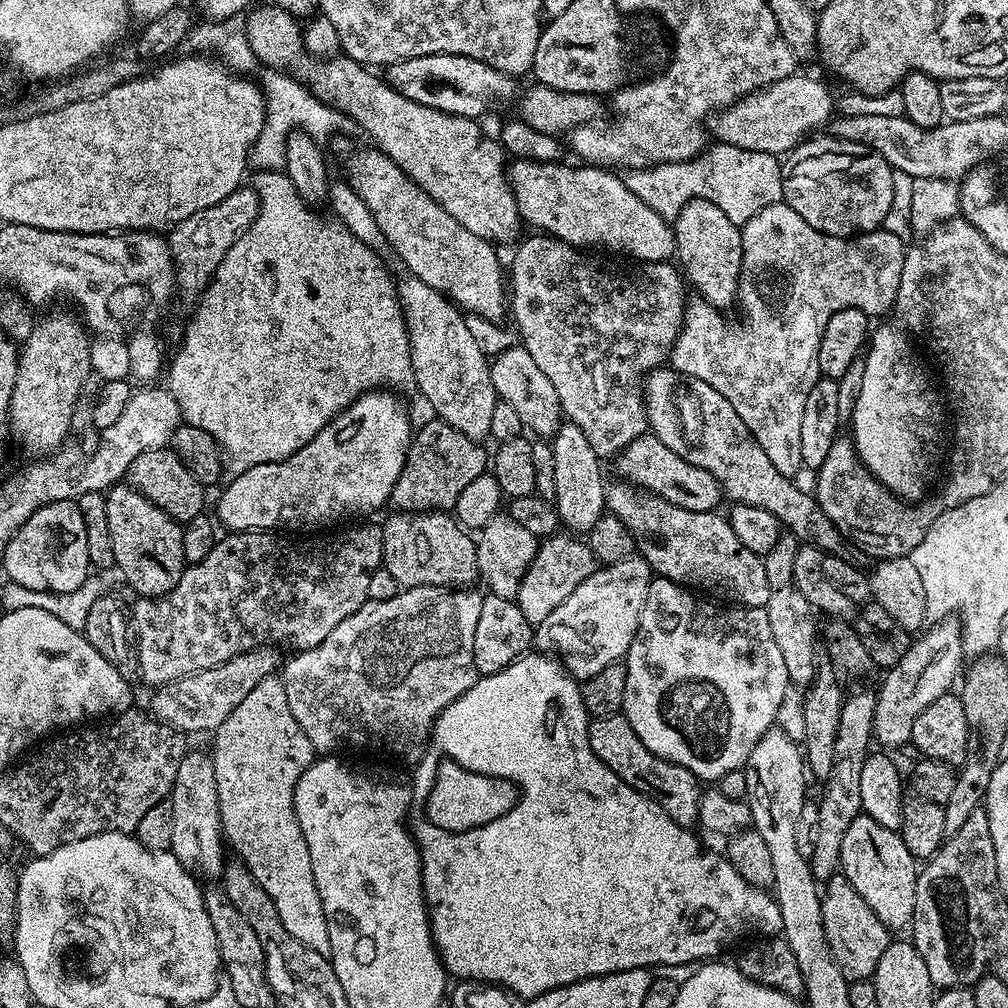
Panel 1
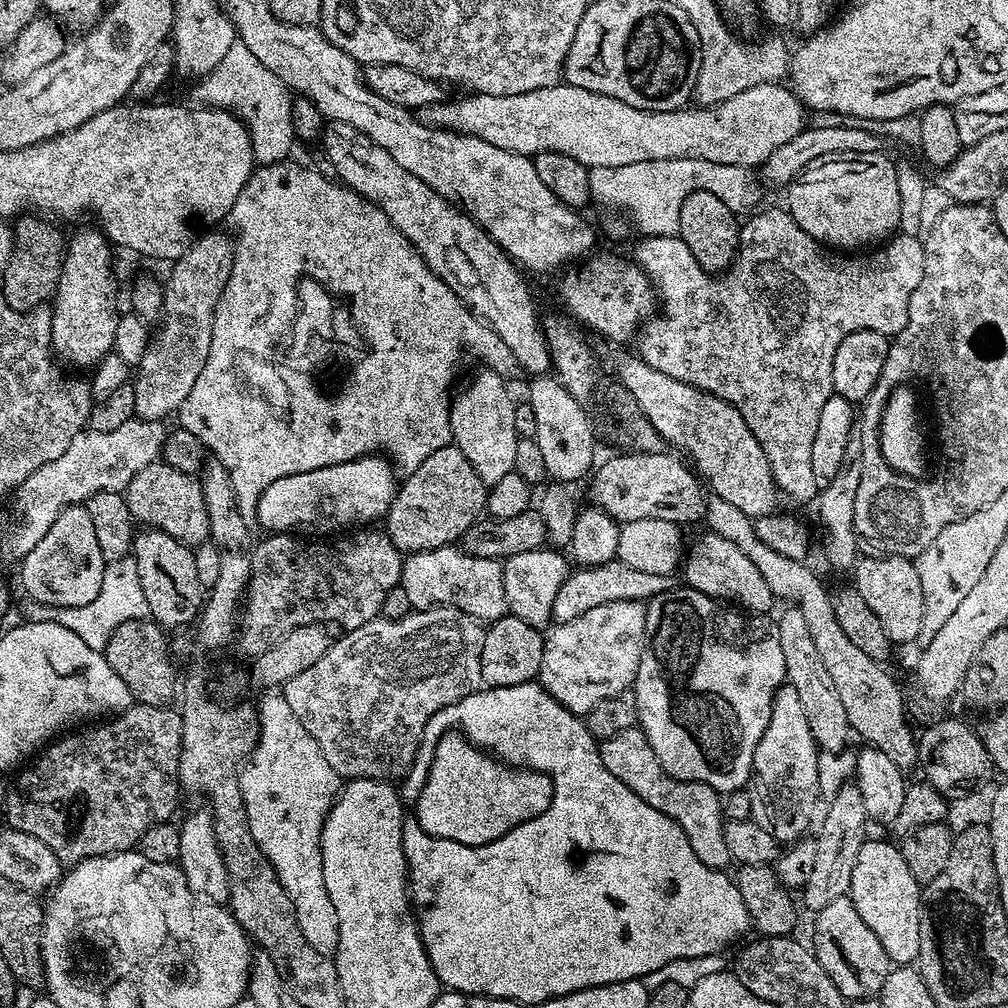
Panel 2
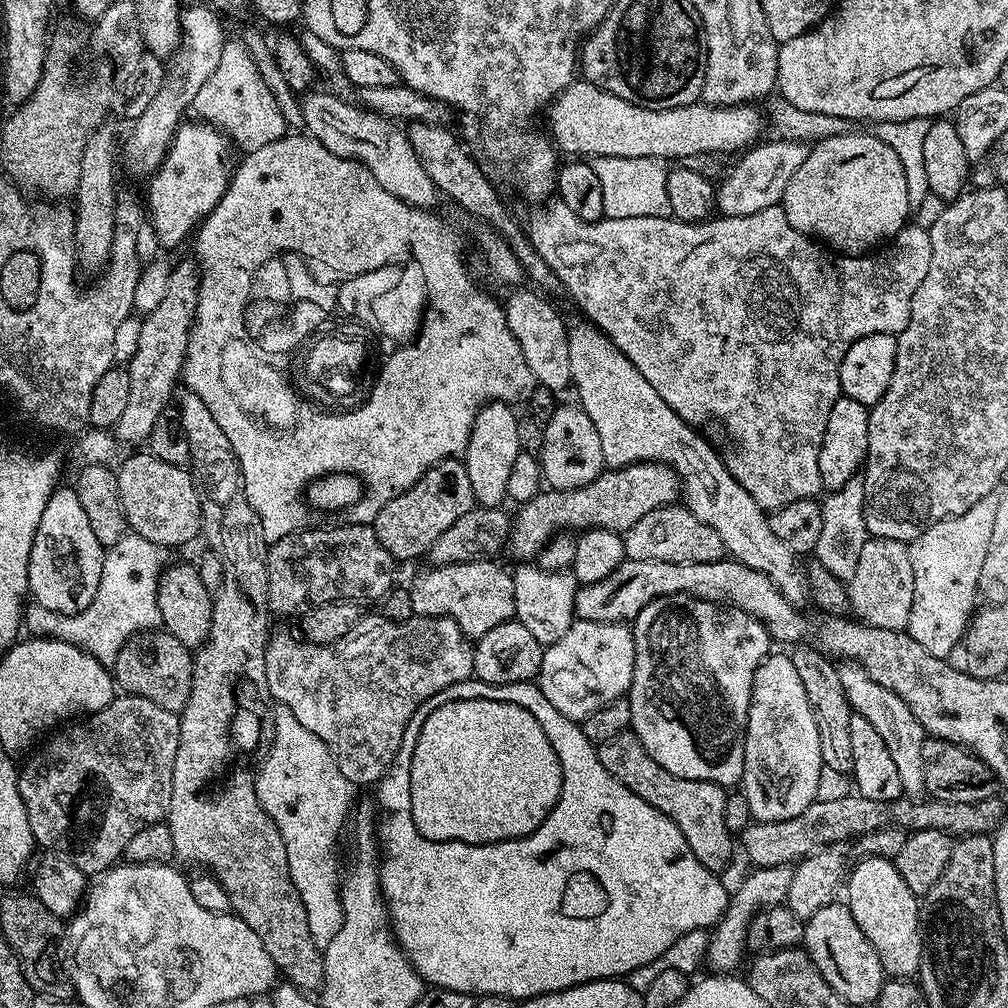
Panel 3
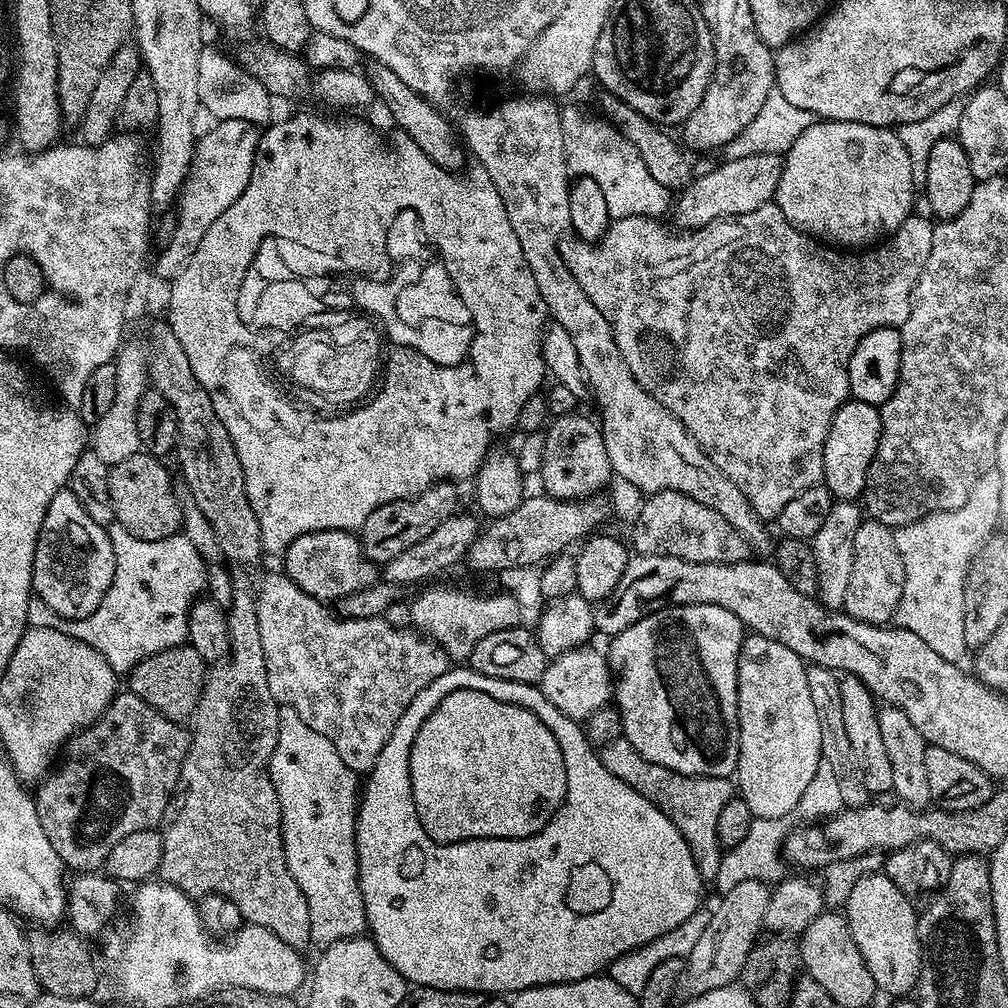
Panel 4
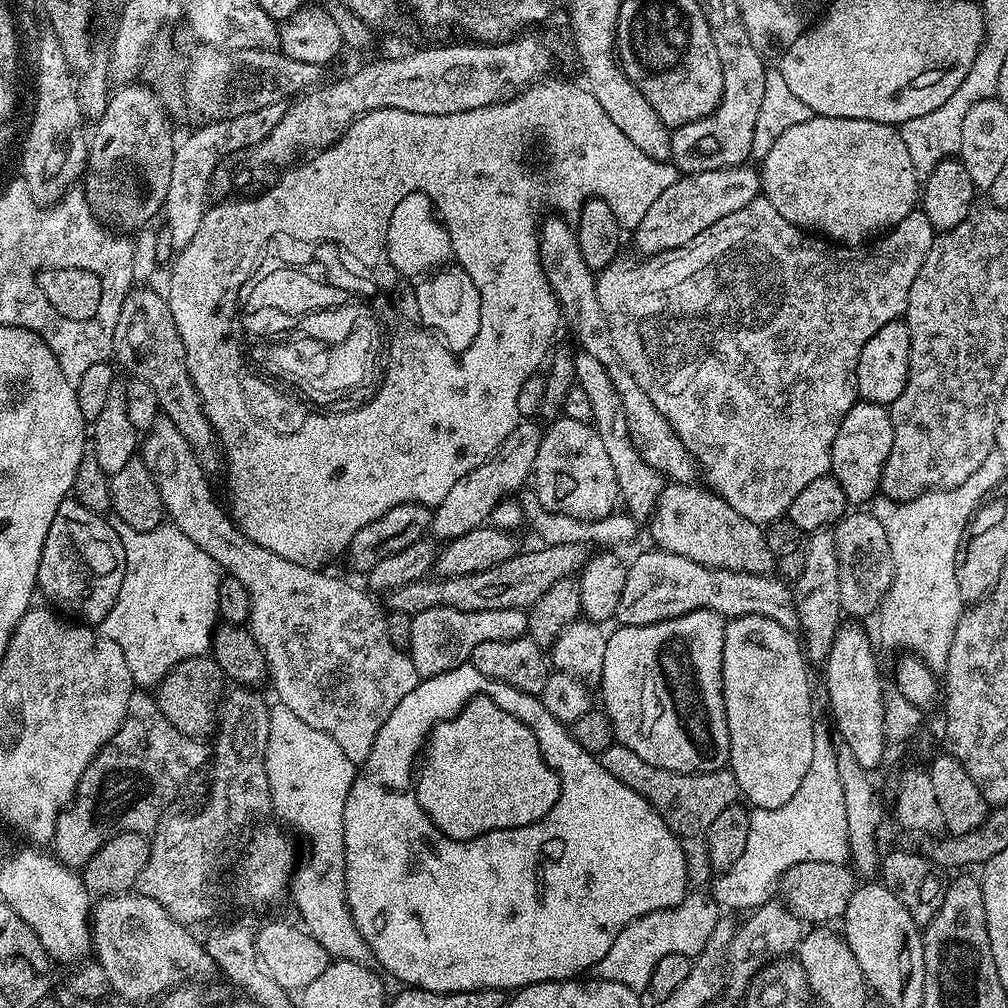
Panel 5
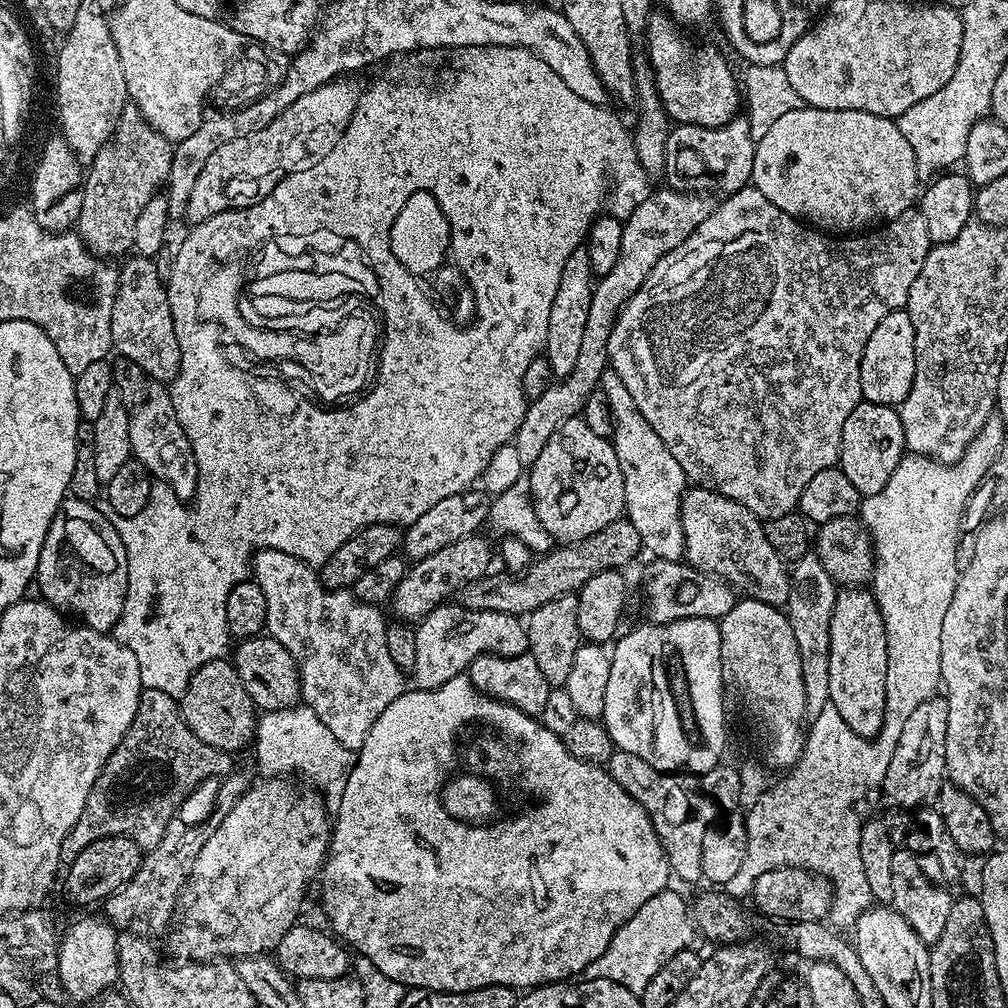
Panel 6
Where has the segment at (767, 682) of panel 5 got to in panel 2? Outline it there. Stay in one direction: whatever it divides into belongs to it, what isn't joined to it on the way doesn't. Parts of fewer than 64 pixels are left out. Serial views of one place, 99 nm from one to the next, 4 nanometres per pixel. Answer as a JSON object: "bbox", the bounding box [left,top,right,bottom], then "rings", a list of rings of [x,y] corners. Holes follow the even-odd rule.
{"bbox":[750,682,821,846],"rings":[[[787,682],[780,685],[772,703],[770,722],[754,750],[752,775],[750,777],[750,816],[762,830],[772,833],[781,845],[788,846],[801,839],[816,812],[816,800],[821,799],[818,790],[818,751],[815,738],[811,736],[810,725],[806,722],[806,712],[798,699],[798,690]]]}

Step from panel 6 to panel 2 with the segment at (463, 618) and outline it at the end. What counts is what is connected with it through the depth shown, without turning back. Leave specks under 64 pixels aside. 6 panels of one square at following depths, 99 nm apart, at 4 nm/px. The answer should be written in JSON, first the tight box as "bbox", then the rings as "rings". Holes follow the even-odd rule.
{"bbox":[399,546,509,622],"rings":[[[456,546],[413,552],[403,557],[399,587],[413,609],[447,606],[462,610],[481,622],[500,620],[509,615],[503,567],[499,559],[471,556]]]}

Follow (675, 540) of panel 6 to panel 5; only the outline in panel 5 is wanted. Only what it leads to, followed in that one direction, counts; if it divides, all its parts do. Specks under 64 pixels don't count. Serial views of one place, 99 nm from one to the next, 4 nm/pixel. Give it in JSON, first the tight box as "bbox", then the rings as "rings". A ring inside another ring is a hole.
{"bbox":[575,354,666,522],"rings":[[[583,354],[577,355],[575,361],[575,383],[582,390],[586,390],[586,398],[590,398],[590,402],[594,406],[592,424],[602,438],[602,446],[606,446],[606,454],[610,457],[611,464],[614,465],[614,474],[618,478],[620,500],[623,507],[628,515],[634,517],[637,522],[647,521],[656,510],[656,503],[666,483],[665,477],[654,471],[642,459],[639,450],[634,446],[626,422],[626,410],[622,408],[622,398],[618,396],[618,390],[614,388],[614,382],[610,380],[606,366],[602,366],[602,362],[598,362],[598,358]]]}

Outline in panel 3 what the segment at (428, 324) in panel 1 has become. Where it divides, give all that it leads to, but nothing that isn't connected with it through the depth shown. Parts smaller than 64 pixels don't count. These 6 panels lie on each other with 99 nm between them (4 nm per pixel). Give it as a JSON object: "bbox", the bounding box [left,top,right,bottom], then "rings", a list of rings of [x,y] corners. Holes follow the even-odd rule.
{"bbox":[464,401,521,508],"rings":[[[492,401],[480,409],[471,428],[470,442],[464,455],[470,486],[473,487],[477,505],[484,508],[501,507],[507,499],[507,486],[516,456],[521,452],[518,442],[519,417],[515,409],[500,401]]]}

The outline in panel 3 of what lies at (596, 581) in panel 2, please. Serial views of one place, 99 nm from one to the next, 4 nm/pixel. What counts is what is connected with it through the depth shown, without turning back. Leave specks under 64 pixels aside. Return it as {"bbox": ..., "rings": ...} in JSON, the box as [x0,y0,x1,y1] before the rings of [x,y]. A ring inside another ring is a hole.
{"bbox":[573,558,808,646],"rings":[[[625,558],[613,572],[606,574],[602,582],[590,582],[579,585],[574,598],[573,610],[575,619],[590,622],[621,622],[635,621],[636,616],[650,602],[663,596],[693,596],[711,604],[722,604],[737,608],[762,622],[773,641],[781,640],[787,646],[796,646],[808,632],[808,620],[800,613],[801,609],[791,604],[758,570],[750,570],[750,566],[739,564],[737,560],[725,558],[710,562],[694,562],[679,564],[674,562],[658,562],[655,558],[646,560],[629,560]]]}

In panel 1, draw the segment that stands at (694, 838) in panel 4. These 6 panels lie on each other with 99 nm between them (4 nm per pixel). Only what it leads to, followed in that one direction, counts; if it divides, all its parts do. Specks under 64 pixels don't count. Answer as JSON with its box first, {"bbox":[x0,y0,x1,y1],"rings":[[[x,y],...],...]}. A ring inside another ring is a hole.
{"bbox":[588,714,702,829],"rings":[[[616,714],[611,718],[596,718],[588,725],[588,737],[590,746],[598,758],[602,758],[604,765],[626,786],[630,786],[641,796],[651,796],[657,804],[662,806],[665,814],[674,822],[678,822],[683,828],[691,829],[700,819],[700,798],[702,795],[702,782],[693,772],[671,764],[660,756],[655,756],[650,750],[646,750],[642,738],[634,734],[630,722],[623,715]]]}

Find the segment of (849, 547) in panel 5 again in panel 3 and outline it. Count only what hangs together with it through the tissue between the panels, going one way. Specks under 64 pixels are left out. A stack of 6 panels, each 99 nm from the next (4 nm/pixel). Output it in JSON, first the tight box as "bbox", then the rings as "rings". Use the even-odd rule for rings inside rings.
{"bbox":[847,537,914,631],"rings":[[[871,537],[862,546],[862,554],[858,558],[858,567],[854,570],[854,578],[847,581],[848,602],[855,619],[881,628],[882,630],[905,631],[910,618],[910,606],[914,606],[914,566],[910,566],[909,545],[902,540]]]}

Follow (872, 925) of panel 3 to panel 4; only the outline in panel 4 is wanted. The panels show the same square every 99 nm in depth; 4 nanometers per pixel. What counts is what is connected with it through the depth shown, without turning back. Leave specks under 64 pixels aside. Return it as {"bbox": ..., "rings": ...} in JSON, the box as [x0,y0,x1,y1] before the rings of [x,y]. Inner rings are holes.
{"bbox":[846,874,920,998],"rings":[[[883,874],[864,876],[862,882],[857,882],[846,905],[846,915],[850,934],[854,934],[854,942],[858,942],[858,950],[862,950],[862,958],[874,978],[877,989],[881,993],[889,992],[889,997],[904,998],[908,992],[917,987],[920,978],[920,939],[916,922],[917,909],[912,909],[913,901],[890,878]]]}

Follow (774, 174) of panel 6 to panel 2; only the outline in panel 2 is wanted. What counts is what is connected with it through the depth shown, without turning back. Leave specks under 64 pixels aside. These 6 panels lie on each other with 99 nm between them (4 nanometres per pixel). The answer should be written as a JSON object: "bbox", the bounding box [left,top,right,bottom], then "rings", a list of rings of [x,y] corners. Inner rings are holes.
{"bbox":[786,151,900,250],"rings":[[[883,151],[874,153],[839,152],[819,156],[810,162],[799,176],[787,185],[786,211],[806,234],[832,250],[864,250],[887,241],[900,227],[900,199],[898,198],[898,168],[884,157]]]}

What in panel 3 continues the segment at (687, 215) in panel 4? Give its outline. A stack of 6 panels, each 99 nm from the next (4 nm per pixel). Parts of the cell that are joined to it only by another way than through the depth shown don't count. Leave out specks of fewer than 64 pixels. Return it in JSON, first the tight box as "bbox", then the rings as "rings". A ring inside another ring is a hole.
{"bbox":[714,138,809,216],"rings":[[[768,138],[768,141],[749,147],[739,157],[740,160],[728,172],[714,192],[714,204],[720,216],[745,216],[758,214],[758,210],[775,208],[783,201],[786,186],[790,186],[790,178],[802,162],[806,162],[809,145],[803,140],[778,140]]]}

